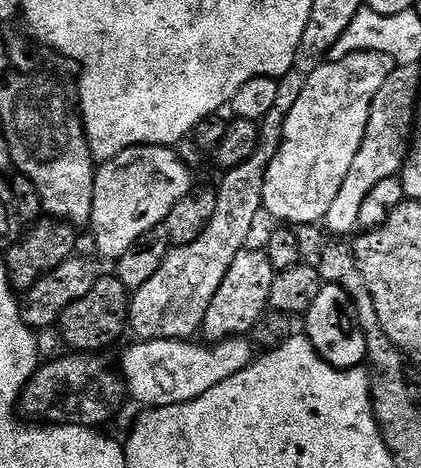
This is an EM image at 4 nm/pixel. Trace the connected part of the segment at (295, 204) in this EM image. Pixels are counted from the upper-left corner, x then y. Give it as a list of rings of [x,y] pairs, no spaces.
[[[359,51],[345,59],[322,62],[315,72],[311,72],[311,80],[307,80],[307,88],[299,95],[295,108],[287,115],[287,124],[283,128],[283,144],[267,167],[267,176],[263,184],[263,210],[267,215],[278,218],[278,223],[292,224],[294,227],[311,226],[324,219],[327,208],[339,190],[343,188],[343,180],[347,180],[347,172],[351,172],[351,164],[359,153],[359,144],[363,144],[363,136],[367,132],[367,120],[371,116],[371,106],[379,88],[383,88],[383,80],[393,71],[394,63],[387,55],[373,51]]]

